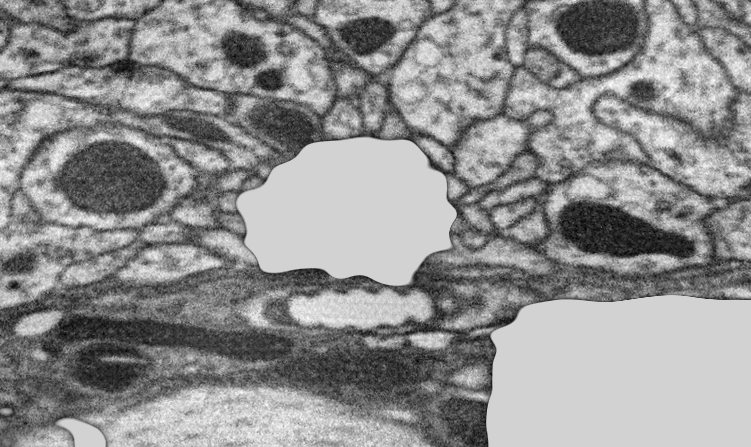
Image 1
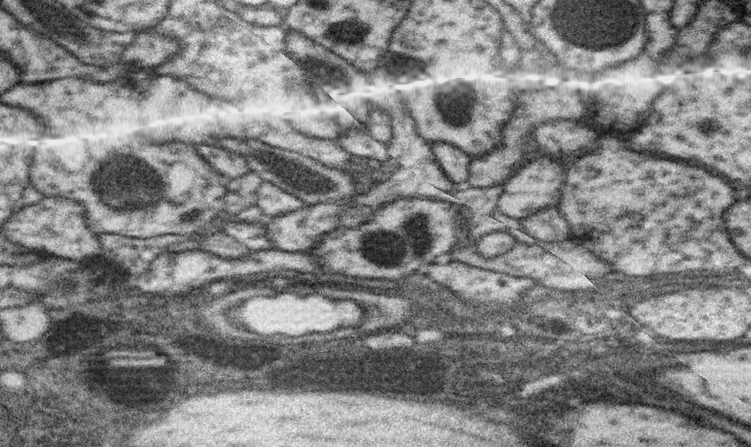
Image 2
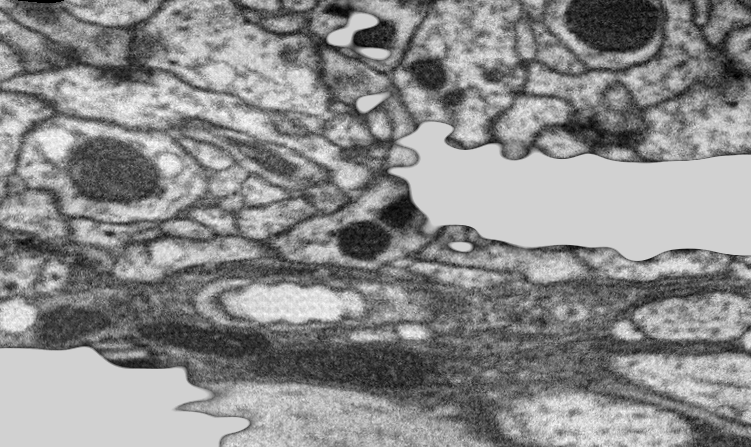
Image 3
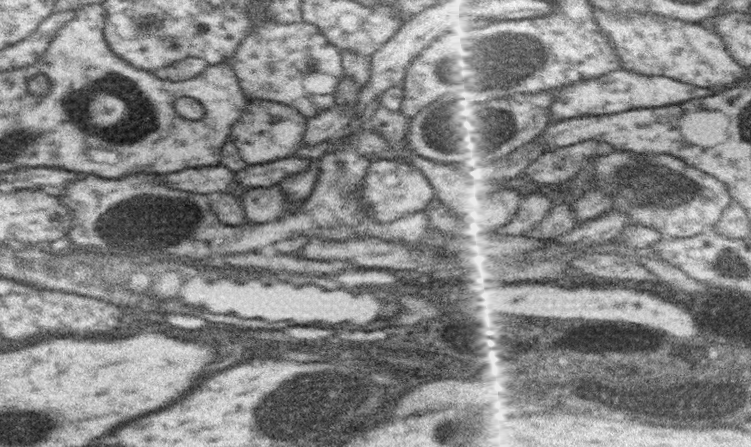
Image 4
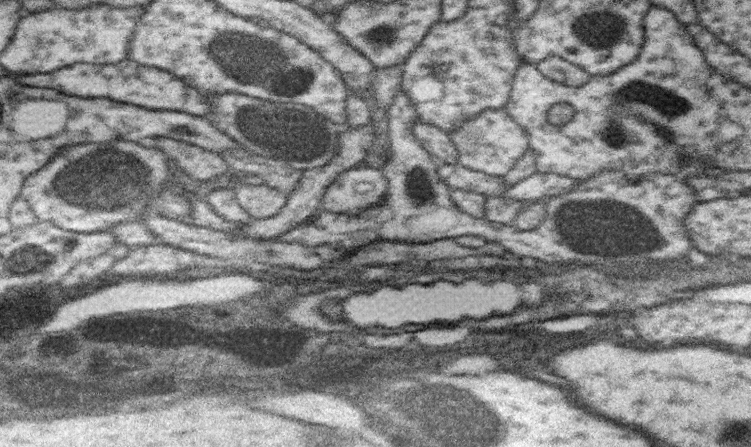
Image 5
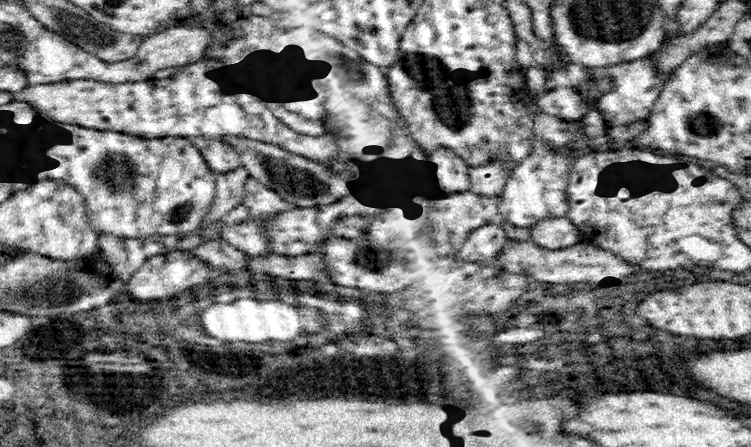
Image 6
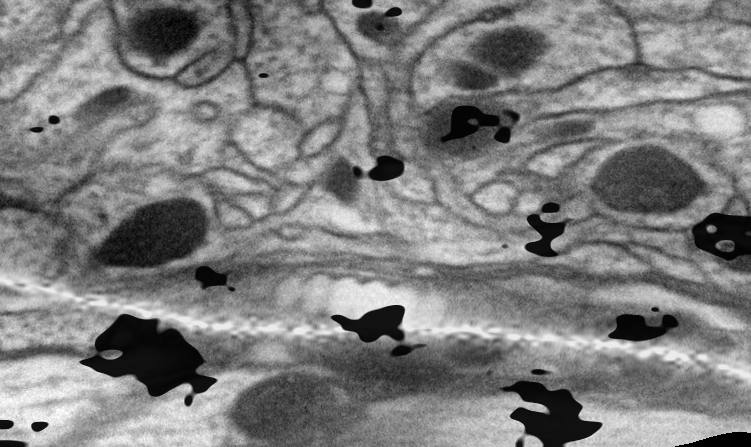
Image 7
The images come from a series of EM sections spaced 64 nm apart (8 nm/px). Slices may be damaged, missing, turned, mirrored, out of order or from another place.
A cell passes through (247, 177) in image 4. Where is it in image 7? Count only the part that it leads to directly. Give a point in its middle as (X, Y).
(305, 170)

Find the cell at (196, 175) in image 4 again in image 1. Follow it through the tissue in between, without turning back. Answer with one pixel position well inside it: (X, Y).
(535, 188)

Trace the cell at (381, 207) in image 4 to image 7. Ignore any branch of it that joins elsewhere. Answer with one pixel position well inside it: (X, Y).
(409, 181)

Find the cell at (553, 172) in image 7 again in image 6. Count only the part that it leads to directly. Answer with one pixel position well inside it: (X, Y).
(221, 157)

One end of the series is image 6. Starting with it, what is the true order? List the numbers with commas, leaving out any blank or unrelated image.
6, 2, 3, 1, 7, 5, 4

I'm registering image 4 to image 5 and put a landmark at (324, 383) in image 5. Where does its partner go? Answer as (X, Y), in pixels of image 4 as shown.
(431, 372)

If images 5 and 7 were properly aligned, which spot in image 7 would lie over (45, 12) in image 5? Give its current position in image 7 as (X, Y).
(726, 18)

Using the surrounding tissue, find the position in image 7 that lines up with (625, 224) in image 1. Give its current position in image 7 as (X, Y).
(139, 229)

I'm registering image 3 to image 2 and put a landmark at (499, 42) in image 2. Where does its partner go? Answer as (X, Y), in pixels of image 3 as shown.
(518, 41)

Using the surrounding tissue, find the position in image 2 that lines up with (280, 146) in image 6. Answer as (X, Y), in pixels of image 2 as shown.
(290, 148)

